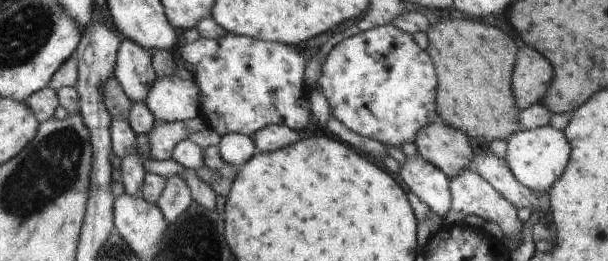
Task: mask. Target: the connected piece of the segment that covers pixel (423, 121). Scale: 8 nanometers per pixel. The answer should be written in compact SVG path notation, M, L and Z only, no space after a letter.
M392 24L381 25L366 31L361 31L356 35L341 40L341 42L337 43L332 48L324 60L325 63L322 65L321 76L319 76L316 88L318 88L323 93L323 96L325 96L325 100L329 103L332 115L346 127L349 127L349 130L352 130L361 136L379 141L385 146L401 148L405 143L414 143L417 134L436 120L438 116L436 109L436 88L438 80L432 58L427 54L427 51L422 50L417 43L413 41L413 37L411 37L409 33L399 30L396 26L393 26Z

